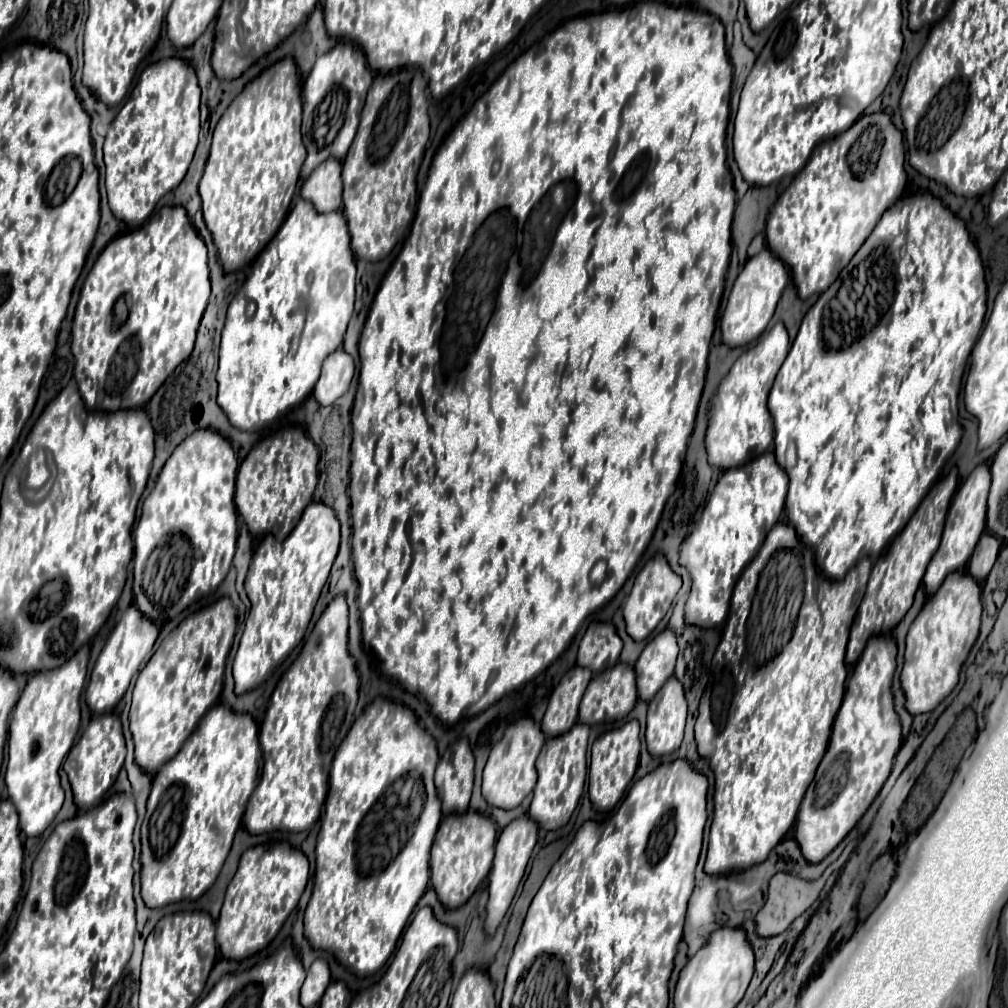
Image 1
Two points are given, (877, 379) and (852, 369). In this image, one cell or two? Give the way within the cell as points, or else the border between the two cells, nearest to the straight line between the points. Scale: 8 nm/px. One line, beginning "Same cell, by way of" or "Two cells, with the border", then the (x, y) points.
Same cell, by way of (858, 382)

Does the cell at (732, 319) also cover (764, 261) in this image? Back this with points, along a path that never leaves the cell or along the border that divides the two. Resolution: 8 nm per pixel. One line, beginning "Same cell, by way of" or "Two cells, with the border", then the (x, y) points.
Same cell, by way of (745, 304), (757, 264)

